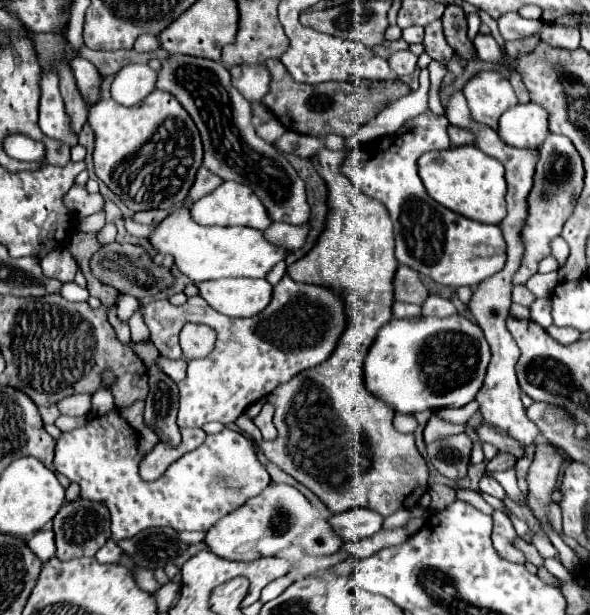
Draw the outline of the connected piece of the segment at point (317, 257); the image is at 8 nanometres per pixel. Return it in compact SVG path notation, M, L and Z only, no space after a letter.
M315 164L315 168L329 186L331 212L327 216L327 228L315 248L291 264L287 274L295 282L337 290L349 306L347 328L331 358L299 372L267 396L267 402L275 406L277 438L263 440L259 428L249 418L241 418L237 426L255 438L261 452L273 464L317 494L331 512L339 514L351 510L351 506L367 506L389 516L399 508L415 506L427 492L429 478L425 458L415 450L413 434L401 434L393 428L395 412L365 388L363 376L369 346L379 328L393 318L393 276L397 270L393 224L383 204L355 190L343 174L333 174L321 164Z

